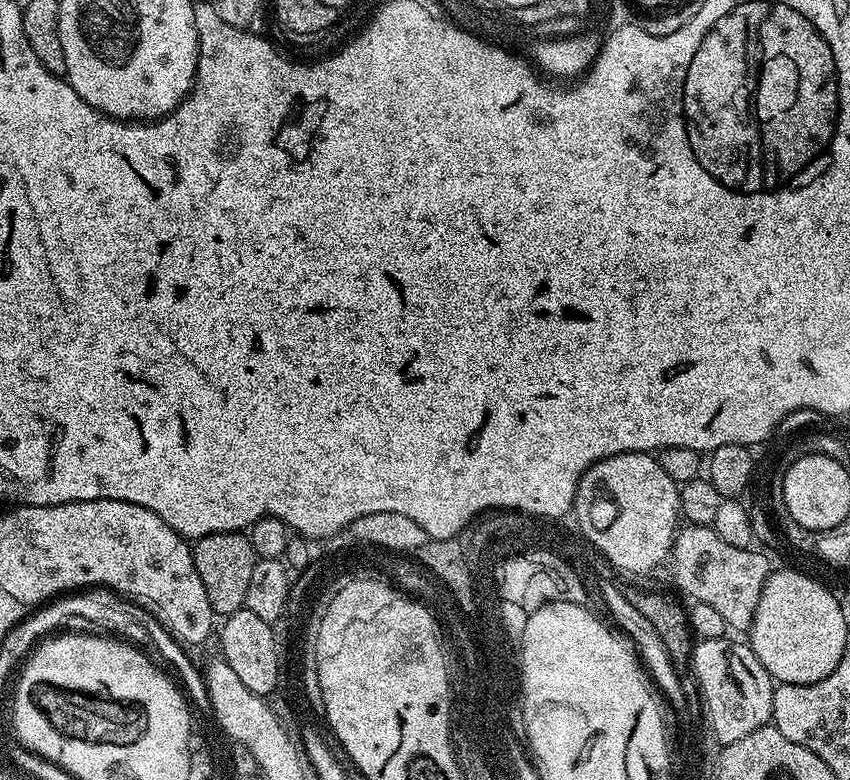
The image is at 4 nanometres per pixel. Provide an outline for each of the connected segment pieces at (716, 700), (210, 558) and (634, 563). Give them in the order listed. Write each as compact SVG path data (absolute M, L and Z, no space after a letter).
M731 638L699 641L692 650L690 672L696 675L696 684L700 687L698 695L702 701L702 711L717 745L738 742L738 738L746 738L746 734L754 734L754 730L765 727L771 721L774 681L762 666L762 662L758 662L754 650L747 643L739 644Z
M219 532L195 541L191 550L198 578L202 578L202 586L206 586L206 598L210 598L213 613L220 618L233 616L246 602L246 589L250 587L258 559L254 546L244 532Z
M627 452L599 460L578 482L576 497L572 503L572 512L580 523L579 535L590 538L593 549L600 552L616 568L624 572L633 572L644 576L652 572L660 563L669 559L672 551L672 539L677 534L681 523L680 489L678 485L662 470L659 459L647 452Z

